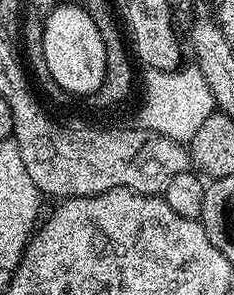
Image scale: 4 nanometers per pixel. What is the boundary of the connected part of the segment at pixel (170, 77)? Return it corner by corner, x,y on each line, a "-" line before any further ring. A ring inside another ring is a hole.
185,64
176,70
151,70
145,73
145,99
141,102
140,125
147,130
185,144
199,132
203,120
215,113
211,88
196,65

